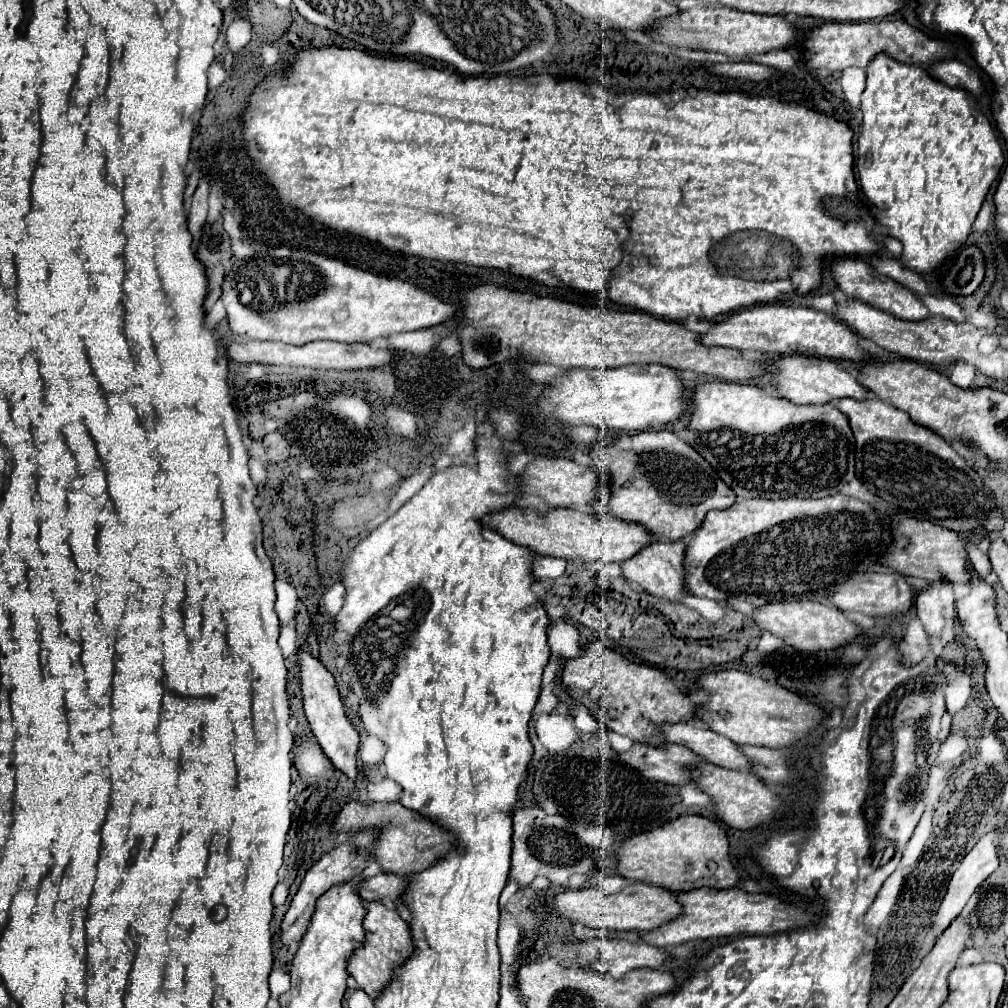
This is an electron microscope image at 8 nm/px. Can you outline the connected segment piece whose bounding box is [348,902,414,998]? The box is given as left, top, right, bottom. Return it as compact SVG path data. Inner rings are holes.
M368 902L366 910L368 910L364 920L366 944L364 948L352 954L352 958L348 960L348 970L370 998L378 998L380 992L388 986L388 982L392 982L394 978L392 972L396 972L396 968L400 968L412 956L414 944L412 944L412 932L408 924L400 918L396 910L390 910L384 904L374 904L374 902Z

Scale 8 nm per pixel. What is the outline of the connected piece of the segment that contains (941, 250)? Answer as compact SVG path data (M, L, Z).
M878 54L868 64L866 72L868 72L868 80L866 80L866 90L864 90L862 102L860 102L860 110L864 114L864 120L862 120L860 142L858 142L858 160L856 160L856 168L858 168L858 174L860 174L860 188L866 194L866 198L882 210L882 214L876 214L876 220L880 224L888 226L888 234L898 238L904 244L904 250L902 250L902 256L900 256L902 264L906 268L912 268L912 270L920 272L920 274L926 274L926 272L932 272L934 268L938 268L950 254L954 254L960 246L966 244L972 222L974 222L974 218L976 218L976 214L978 214L992 182L1000 176L1000 170L1004 166L1004 152L1002 152L1000 140L998 140L996 130L992 128L990 120L980 112L980 108L976 106L976 100L970 98L966 90L950 88L944 82L930 76L930 72L926 68L914 66L914 64L900 64L898 60L888 58L888 54Z

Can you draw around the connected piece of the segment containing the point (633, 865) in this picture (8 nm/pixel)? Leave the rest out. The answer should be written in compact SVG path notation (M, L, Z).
M680 816L660 828L638 834L622 844L616 854L618 874L638 882L654 882L674 892L692 888L736 888L740 878L730 858L730 840L724 826L702 816Z

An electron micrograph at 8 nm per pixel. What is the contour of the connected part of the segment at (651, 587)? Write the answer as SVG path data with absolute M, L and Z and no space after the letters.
M682 540L676 542L658 542L658 544L650 544L648 548L644 548L644 552L638 552L636 556L632 556L632 560L624 560L622 570L624 570L624 578L630 582L640 584L648 594L676 602L684 596L688 596L686 590L686 582L684 582L684 556L686 556L686 544Z

